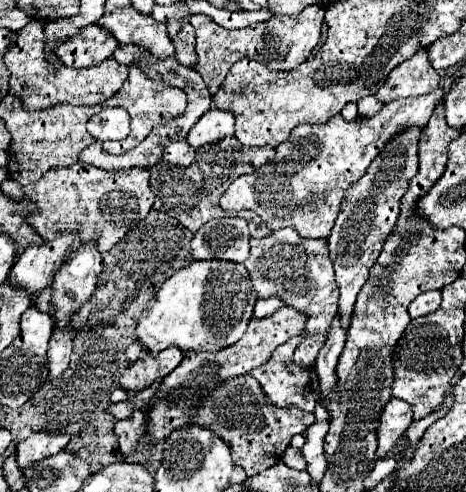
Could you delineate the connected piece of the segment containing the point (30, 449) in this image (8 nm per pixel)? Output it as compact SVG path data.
M35 431L31 433L31 437L27 437L25 441L21 441L17 445L17 463L21 469L29 467L29 463L41 461L49 455L59 453L67 443L69 443L69 435L67 433L59 433L59 431Z

